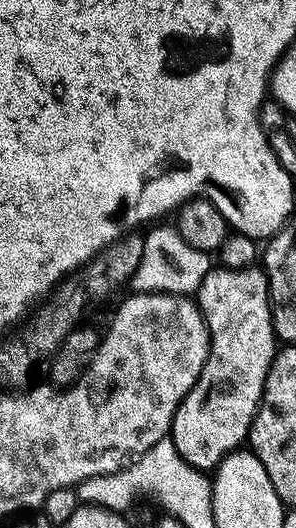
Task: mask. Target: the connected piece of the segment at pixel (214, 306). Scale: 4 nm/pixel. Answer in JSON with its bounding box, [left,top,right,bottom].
[172,268,280,472]

